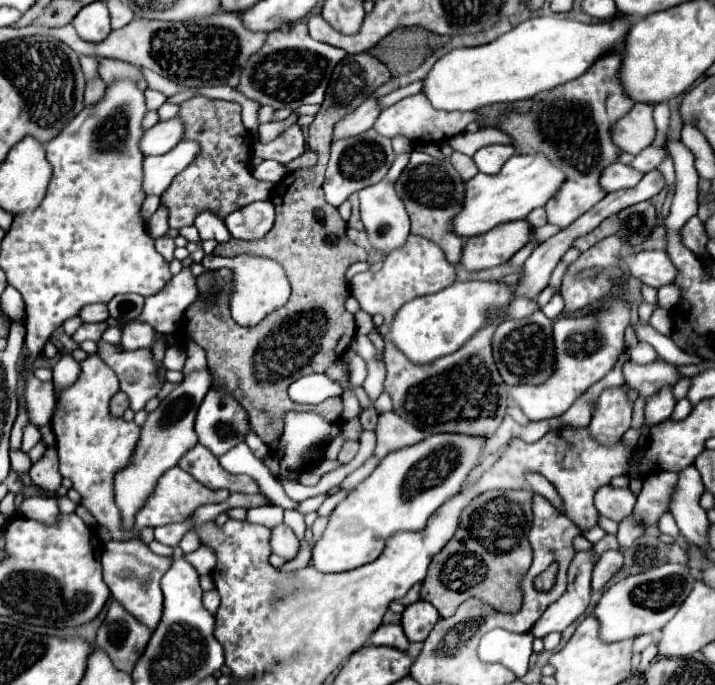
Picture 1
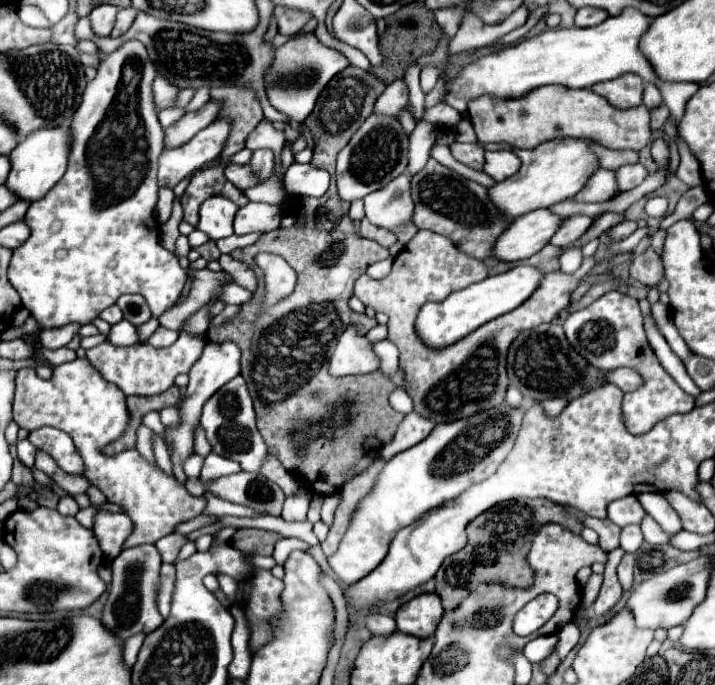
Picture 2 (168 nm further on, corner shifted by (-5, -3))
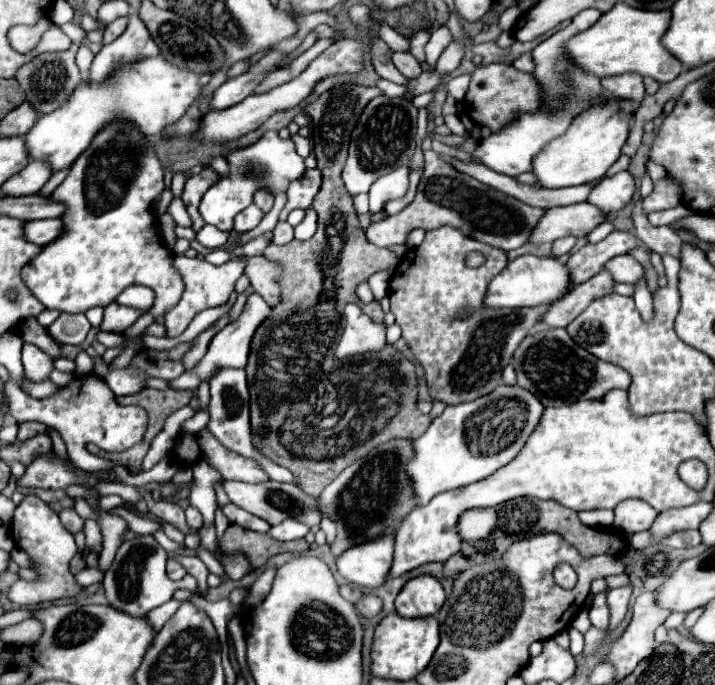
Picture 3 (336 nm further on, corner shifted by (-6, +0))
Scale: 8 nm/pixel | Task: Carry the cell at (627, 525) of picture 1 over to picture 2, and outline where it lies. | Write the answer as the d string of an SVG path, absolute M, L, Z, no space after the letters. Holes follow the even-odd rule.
M625 553L621 563L619 563L619 581L623 585L623 589L629 589L631 587L631 581L633 581L633 567L635 567L635 555L633 553Z

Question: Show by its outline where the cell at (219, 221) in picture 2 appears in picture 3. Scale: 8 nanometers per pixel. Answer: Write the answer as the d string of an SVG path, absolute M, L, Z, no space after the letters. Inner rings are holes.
M268 130L264 132L254 144L246 148L236 148L226 154L228 160L228 174L220 176L204 194L200 202L200 214L206 224L212 224L220 230L232 230L232 220L238 212L248 208L254 200L256 190L268 190L270 194L286 194L288 186L302 178L306 168L304 168L304 158L298 156L292 138L282 140L278 132Z

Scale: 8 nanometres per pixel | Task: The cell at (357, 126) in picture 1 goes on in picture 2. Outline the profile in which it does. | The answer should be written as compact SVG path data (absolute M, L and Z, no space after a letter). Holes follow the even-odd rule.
M393 81L391 85L387 85L387 89L383 91L383 95L377 99L375 105L375 113L379 115L397 115L399 109L409 101L409 91L405 81Z

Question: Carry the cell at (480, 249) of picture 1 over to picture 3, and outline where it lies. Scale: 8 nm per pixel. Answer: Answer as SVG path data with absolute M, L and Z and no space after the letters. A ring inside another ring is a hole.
M590 202L550 208L544 214L544 220L538 222L530 242L554 242L564 236L584 238L602 222L606 222L606 214Z

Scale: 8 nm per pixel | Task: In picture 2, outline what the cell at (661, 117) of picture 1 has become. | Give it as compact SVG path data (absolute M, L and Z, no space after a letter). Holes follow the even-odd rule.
M647 83L645 85L645 95L643 95L643 103L649 107L649 109L655 109L663 103L663 97L661 97L661 91L653 85L653 83Z

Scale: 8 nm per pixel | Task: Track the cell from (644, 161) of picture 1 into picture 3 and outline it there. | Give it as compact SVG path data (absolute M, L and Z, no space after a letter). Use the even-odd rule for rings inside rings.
M618 172L616 176L606 176L596 182L588 202L610 214L612 210L624 208L636 190L634 176L630 172Z

